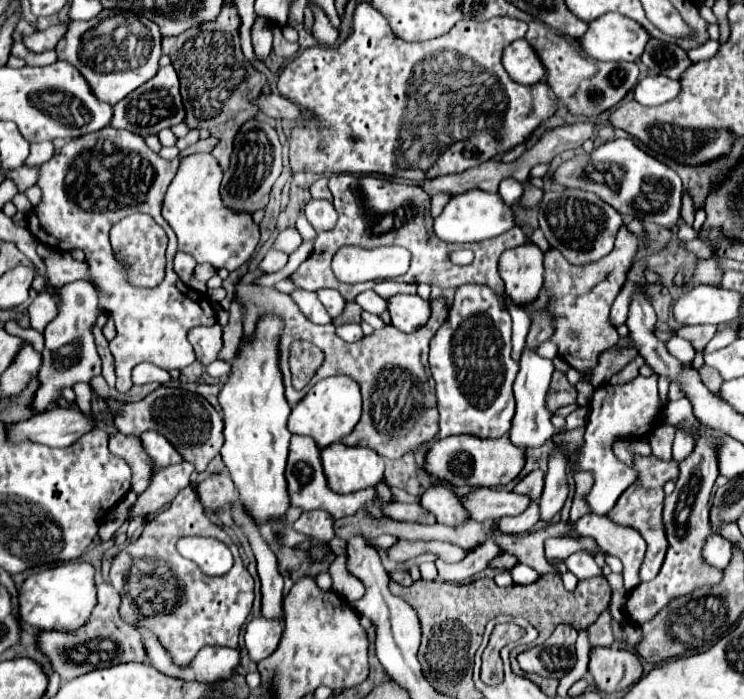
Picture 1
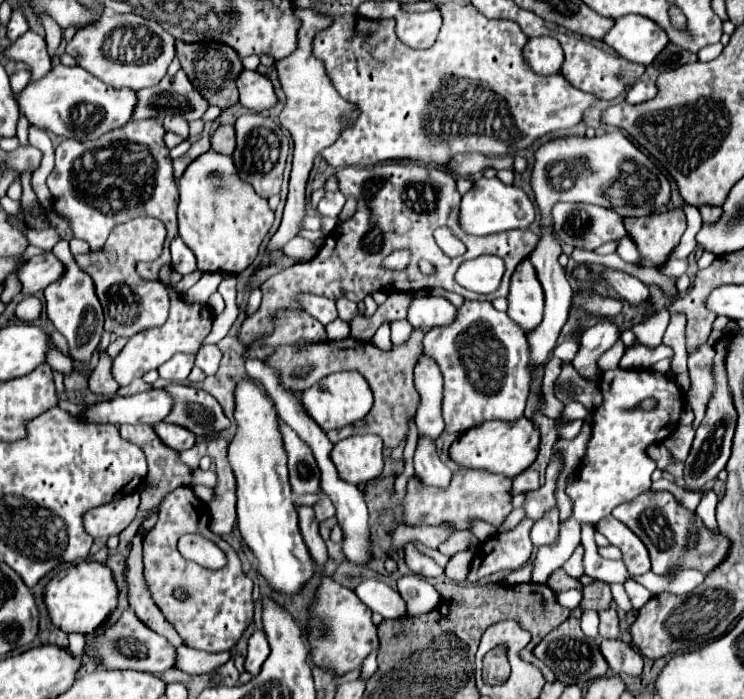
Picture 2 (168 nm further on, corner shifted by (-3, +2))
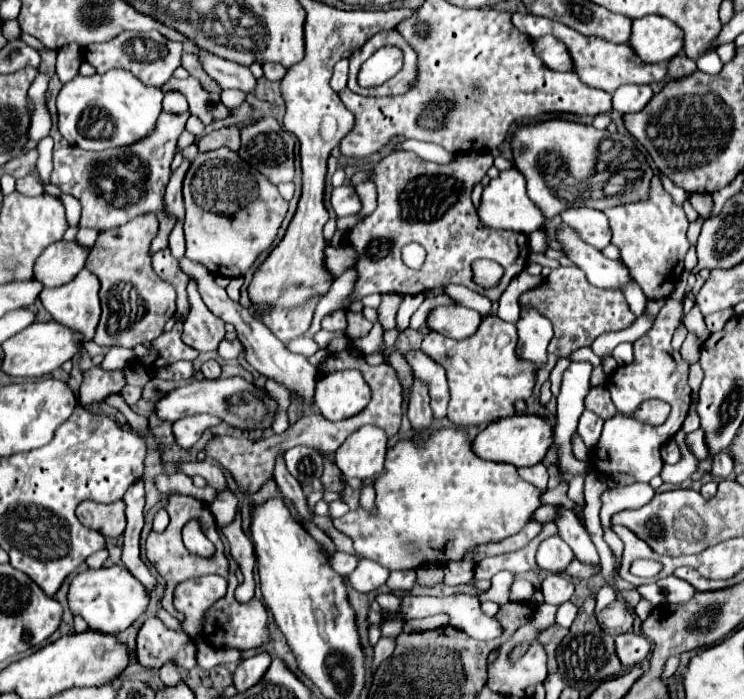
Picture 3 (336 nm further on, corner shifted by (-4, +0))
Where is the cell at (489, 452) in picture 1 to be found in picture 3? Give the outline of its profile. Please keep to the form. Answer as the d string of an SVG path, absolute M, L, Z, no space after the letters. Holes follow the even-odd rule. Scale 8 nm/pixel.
M512 415L490 423L472 441L472 451L480 459L494 463L510 463L514 467L532 467L540 463L552 445L552 427L544 417L538 415Z

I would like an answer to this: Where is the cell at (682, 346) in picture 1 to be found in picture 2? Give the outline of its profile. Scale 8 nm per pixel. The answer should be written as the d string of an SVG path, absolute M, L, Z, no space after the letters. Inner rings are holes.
M637 344L624 353L620 360L619 367L623 369L649 369L658 361L664 358L672 358L674 353L664 353L663 347L648 348Z

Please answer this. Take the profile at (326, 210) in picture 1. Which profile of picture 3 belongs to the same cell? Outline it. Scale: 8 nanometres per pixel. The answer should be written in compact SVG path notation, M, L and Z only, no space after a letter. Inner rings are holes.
M350 185L336 187L336 189L332 191L330 205L332 205L332 209L334 209L334 213L336 213L338 217L356 215L356 213L360 211L360 201L358 201L358 195L356 195L354 187L350 187Z

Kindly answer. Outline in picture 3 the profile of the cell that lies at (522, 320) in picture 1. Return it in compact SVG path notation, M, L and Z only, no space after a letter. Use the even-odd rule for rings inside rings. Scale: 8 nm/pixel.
M456 284L447 285L444 293L457 304L477 310L482 317L491 314L492 302L488 297L480 295L470 289Z

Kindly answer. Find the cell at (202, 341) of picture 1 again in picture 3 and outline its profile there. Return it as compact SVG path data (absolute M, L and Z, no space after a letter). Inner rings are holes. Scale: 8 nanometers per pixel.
M214 359L202 363L202 373L206 379L218 379L220 377L220 363Z

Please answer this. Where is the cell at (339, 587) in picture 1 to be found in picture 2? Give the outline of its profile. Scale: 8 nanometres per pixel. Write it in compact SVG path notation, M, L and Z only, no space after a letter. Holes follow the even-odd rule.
M367 579L357 587L355 593L373 613L379 613L383 619L399 619L407 613L405 599L399 595L399 591L391 589L383 581Z

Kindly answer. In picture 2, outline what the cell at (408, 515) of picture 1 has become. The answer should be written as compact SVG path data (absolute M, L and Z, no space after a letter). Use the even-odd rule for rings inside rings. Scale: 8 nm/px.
M279 423L279 431L283 435L283 445L289 459L289 481L292 492L295 495L321 495L319 489L319 467L315 463L315 457L311 457L311 449L297 437L297 433L285 425Z

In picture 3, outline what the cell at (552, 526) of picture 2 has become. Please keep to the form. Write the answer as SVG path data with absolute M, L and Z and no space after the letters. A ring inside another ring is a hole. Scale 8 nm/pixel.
M552 535L540 543L536 553L536 563L544 571L562 573L572 561L572 557L574 557L572 549L558 535Z

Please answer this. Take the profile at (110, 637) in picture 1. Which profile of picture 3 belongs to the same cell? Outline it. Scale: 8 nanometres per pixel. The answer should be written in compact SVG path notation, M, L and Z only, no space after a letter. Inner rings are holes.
M150 617L142 623L136 637L136 659L142 667L160 669L168 661L178 667L196 667L196 643L186 635L168 629L160 619Z

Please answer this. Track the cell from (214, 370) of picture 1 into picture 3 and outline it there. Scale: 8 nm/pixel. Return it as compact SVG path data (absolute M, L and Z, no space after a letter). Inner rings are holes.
M304 337L290 341L287 344L287 348L292 352L305 355L306 357L312 356L320 349L313 339Z

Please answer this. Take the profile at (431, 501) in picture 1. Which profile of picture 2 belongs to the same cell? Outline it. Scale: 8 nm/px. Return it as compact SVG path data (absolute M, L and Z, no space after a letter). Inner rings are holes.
M419 437L413 463L415 463L415 475L425 485L435 485L435 487L447 487L449 485L451 469L439 459L433 439Z

